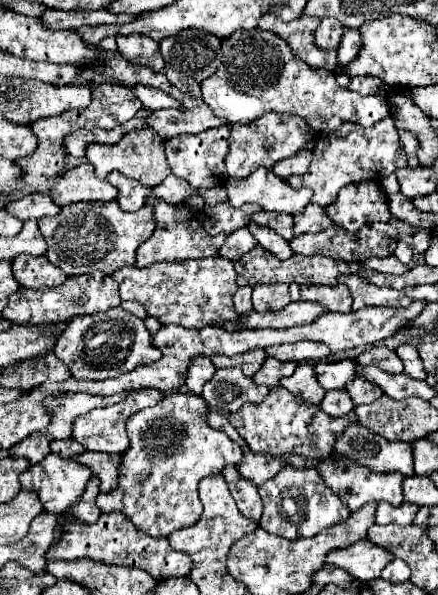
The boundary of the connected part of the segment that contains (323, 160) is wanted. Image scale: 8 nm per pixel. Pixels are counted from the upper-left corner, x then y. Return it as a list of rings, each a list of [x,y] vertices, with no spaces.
[[[387,115],[373,127],[361,127],[357,123],[345,123],[345,127],[321,135],[321,139],[315,145],[313,161],[309,165],[307,175],[301,177],[289,177],[287,183],[293,189],[311,189],[313,199],[311,203],[317,203],[321,207],[329,207],[335,199],[341,187],[359,183],[359,181],[381,181],[383,177],[395,173],[397,169],[407,165],[407,155],[399,147],[399,131],[393,123],[393,117]]]

